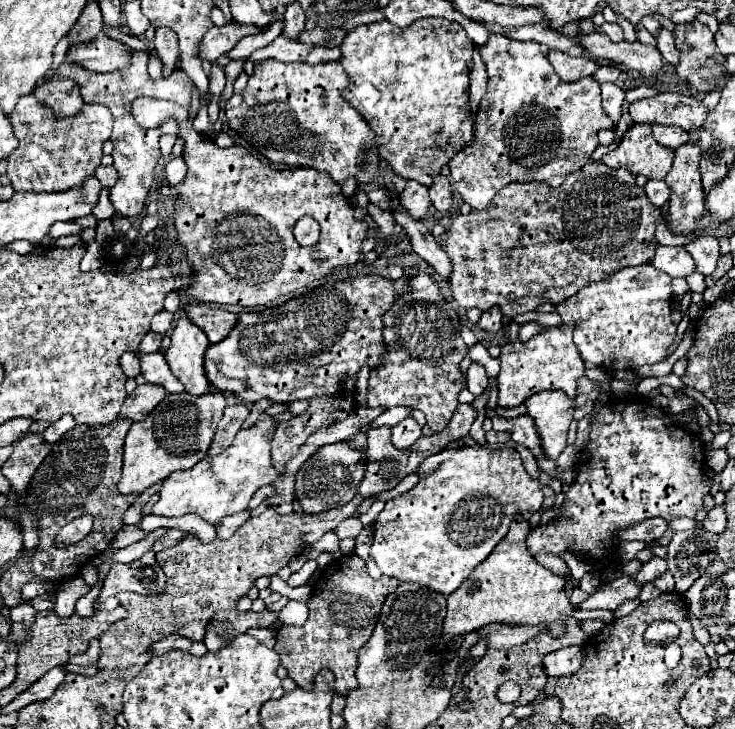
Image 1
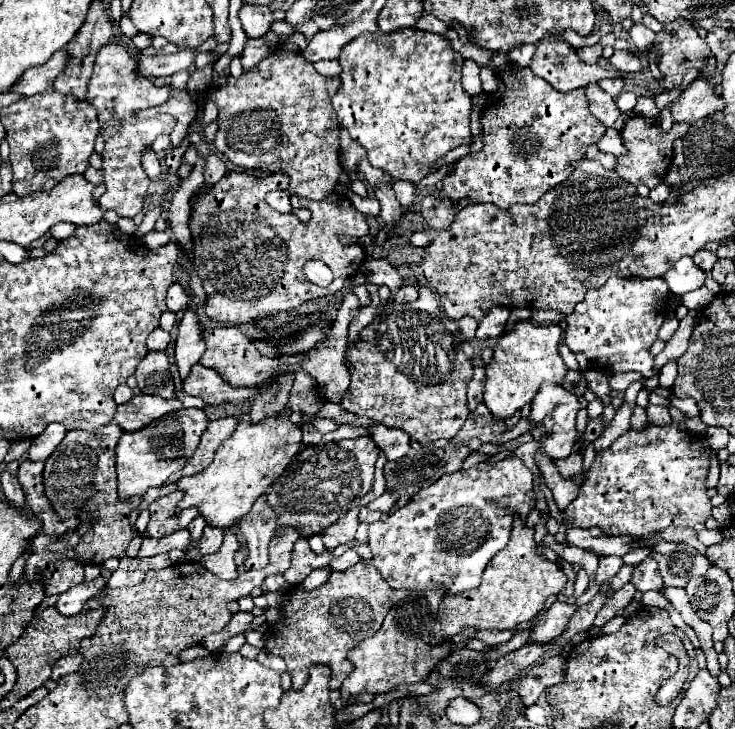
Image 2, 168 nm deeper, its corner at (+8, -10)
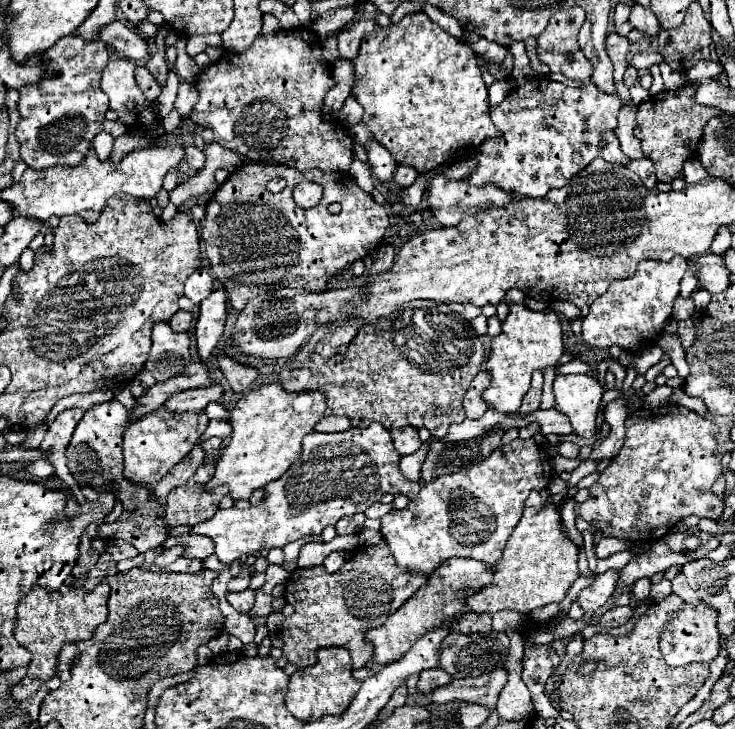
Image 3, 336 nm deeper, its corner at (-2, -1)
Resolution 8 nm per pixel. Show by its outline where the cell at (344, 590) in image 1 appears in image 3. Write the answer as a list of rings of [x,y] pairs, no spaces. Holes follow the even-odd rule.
[[[387,543],[355,551],[349,561],[331,575],[323,565],[296,569],[285,581],[285,599],[295,607],[295,613],[285,617],[281,627],[281,639],[285,643],[283,655],[289,663],[305,669],[315,663],[317,647],[337,645],[349,649],[353,669],[365,667],[373,657],[373,645],[365,639],[365,633],[383,625],[425,581],[427,575],[401,569]]]

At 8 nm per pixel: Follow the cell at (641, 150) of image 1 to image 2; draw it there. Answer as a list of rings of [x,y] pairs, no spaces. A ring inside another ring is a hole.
[[[633,116],[633,120],[629,120],[625,124],[625,128],[621,130],[621,140],[627,148],[627,154],[617,158],[615,174],[633,186],[655,188],[659,182],[663,182],[663,178],[669,172],[669,166],[673,162],[673,140],[685,136],[687,130],[689,130],[689,124],[673,124],[673,128],[665,134],[661,128],[653,126],[651,118]]]

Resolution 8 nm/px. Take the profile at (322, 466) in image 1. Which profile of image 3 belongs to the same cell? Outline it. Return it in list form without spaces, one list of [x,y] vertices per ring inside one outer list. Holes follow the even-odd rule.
[[[371,423],[365,429],[351,427],[343,433],[309,433],[303,437],[301,459],[283,477],[266,485],[265,497],[259,505],[249,509],[219,509],[211,521],[195,525],[191,533],[213,539],[215,553],[223,565],[231,565],[241,555],[257,555],[263,549],[283,547],[301,537],[319,535],[341,517],[367,511],[385,493],[415,499],[421,487],[417,481],[403,477],[399,459],[389,431],[379,423]]]

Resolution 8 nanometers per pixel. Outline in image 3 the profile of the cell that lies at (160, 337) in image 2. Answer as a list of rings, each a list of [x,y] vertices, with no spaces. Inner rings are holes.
[[[177,311],[169,323],[171,323],[171,327],[173,327],[175,331],[189,331],[189,329],[191,329],[191,321],[193,321],[193,313]]]

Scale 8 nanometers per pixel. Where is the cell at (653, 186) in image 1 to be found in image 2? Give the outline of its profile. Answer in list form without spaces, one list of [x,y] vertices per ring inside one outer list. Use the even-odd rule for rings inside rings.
[[[661,182],[659,186],[655,186],[651,192],[649,192],[649,198],[653,200],[653,202],[657,202],[657,204],[661,204],[661,202],[665,202],[667,198],[669,198],[669,186],[665,184],[665,182]]]

